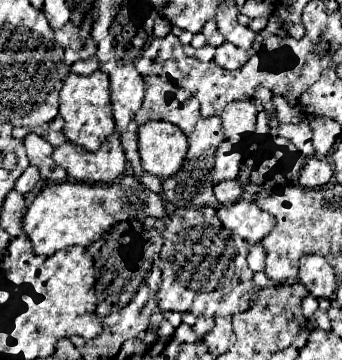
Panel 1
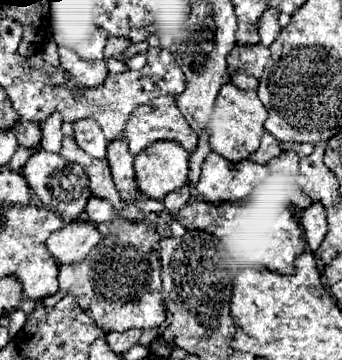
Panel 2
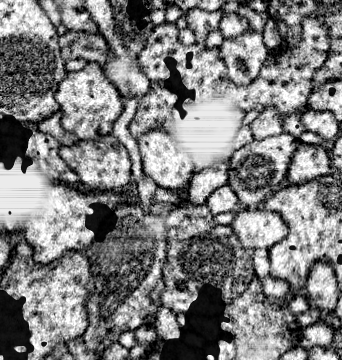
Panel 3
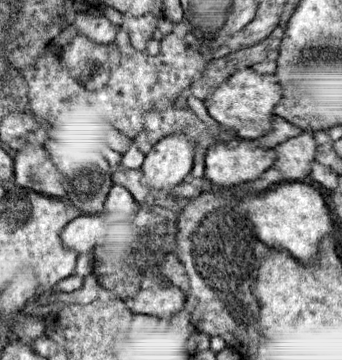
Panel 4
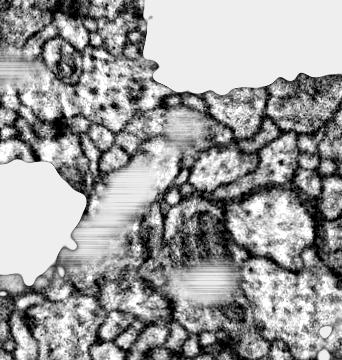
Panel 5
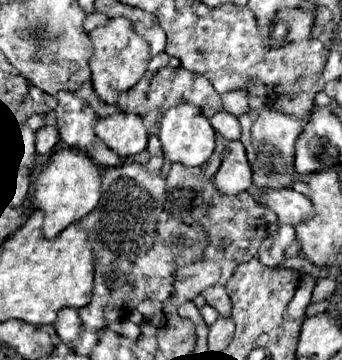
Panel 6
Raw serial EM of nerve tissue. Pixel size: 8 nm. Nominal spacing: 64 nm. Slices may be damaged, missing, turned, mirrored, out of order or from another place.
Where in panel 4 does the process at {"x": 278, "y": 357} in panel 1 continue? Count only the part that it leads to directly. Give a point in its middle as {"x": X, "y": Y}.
{"x": 43, "y": 346}

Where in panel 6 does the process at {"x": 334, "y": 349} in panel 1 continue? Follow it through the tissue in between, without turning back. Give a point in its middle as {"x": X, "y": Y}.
{"x": 319, "y": 341}

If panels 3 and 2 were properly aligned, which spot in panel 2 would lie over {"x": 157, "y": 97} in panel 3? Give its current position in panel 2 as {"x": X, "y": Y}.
{"x": 167, "y": 113}

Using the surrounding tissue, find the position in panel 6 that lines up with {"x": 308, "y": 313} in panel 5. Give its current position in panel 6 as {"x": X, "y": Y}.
{"x": 36, "y": 277}

